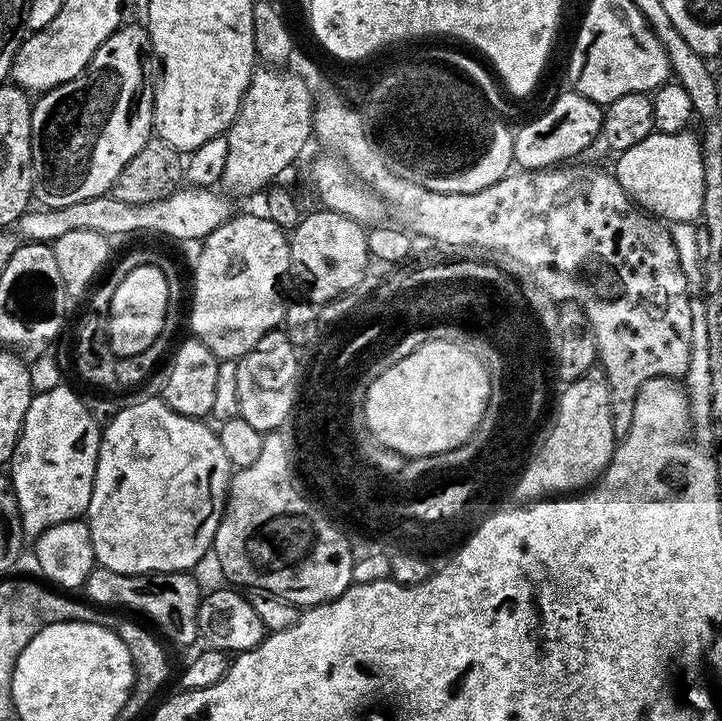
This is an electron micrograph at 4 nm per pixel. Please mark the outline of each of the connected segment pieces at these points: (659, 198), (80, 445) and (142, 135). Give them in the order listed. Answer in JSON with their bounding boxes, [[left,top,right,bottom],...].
[[614,131,704,223],[10,382,101,537],[32,23,156,208]]

